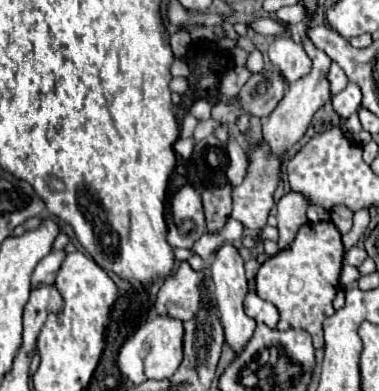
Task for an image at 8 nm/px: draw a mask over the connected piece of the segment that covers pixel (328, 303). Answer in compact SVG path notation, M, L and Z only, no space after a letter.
M322 221L302 225L288 249L262 263L256 275L256 293L258 297L272 301L280 311L280 323L276 329L304 329L312 335L314 347L322 349L322 321L334 313L332 299L338 291L342 261L342 235L332 221Z

